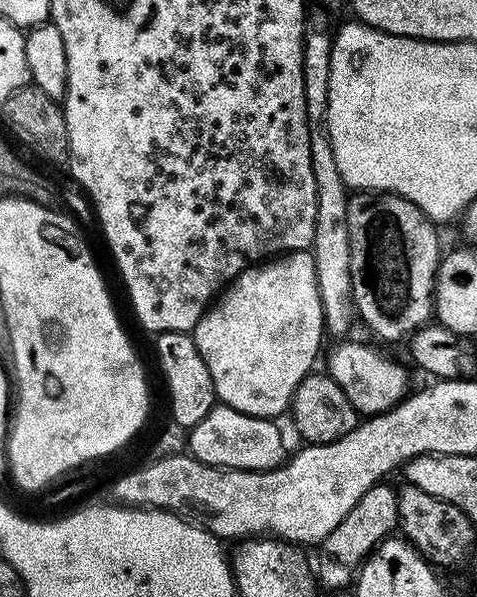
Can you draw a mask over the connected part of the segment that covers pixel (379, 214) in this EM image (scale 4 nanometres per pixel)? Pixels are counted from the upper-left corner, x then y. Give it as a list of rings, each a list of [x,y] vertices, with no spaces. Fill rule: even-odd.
[[[377,191],[351,192],[346,202],[346,222],[353,308],[358,308],[363,323],[380,340],[409,338],[432,317],[434,275],[440,260],[435,222],[398,193]]]

